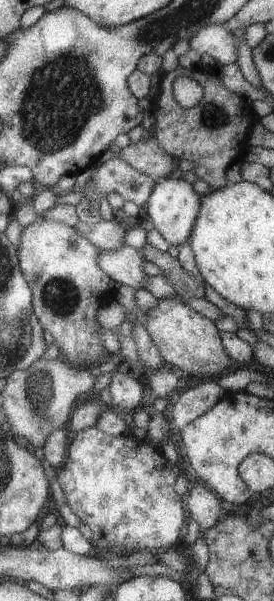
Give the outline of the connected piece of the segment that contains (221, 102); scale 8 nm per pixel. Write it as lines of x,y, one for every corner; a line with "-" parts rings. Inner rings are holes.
178,65
172,71
163,73
157,95
150,106
154,115
153,133
159,147
173,159
193,163
191,171
211,189
223,187
227,184
225,170
236,159
245,157
248,132
255,121
252,115
243,114
241,101
241,97
229,91
211,69
183,68
-
178,75
192,78
202,87
200,101
191,108
181,108
171,94
171,83

